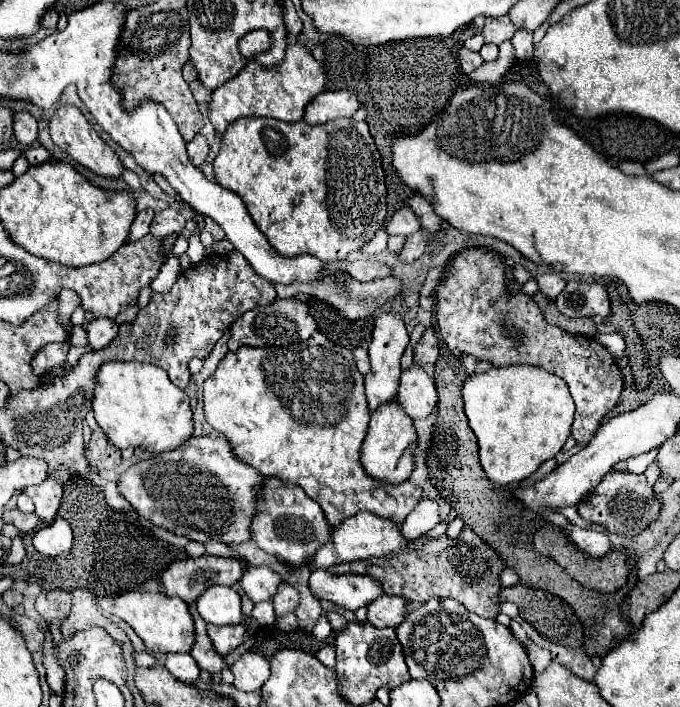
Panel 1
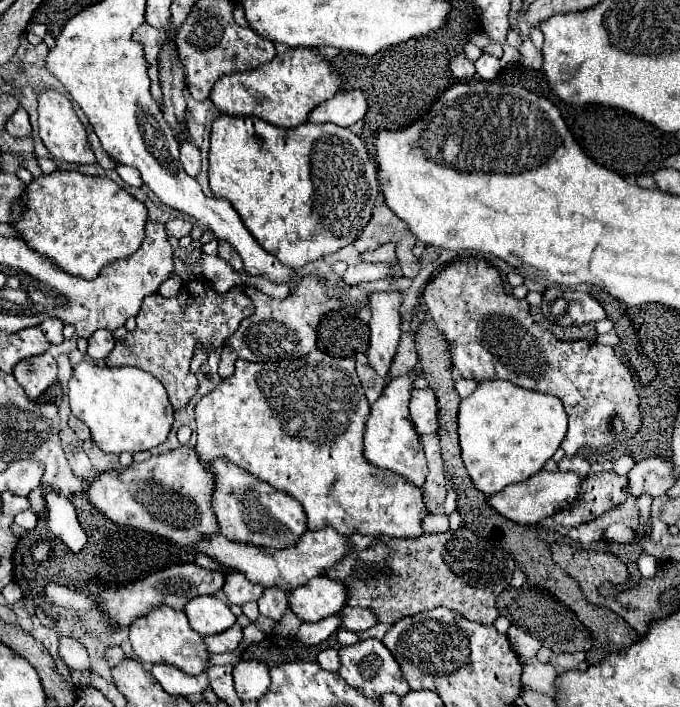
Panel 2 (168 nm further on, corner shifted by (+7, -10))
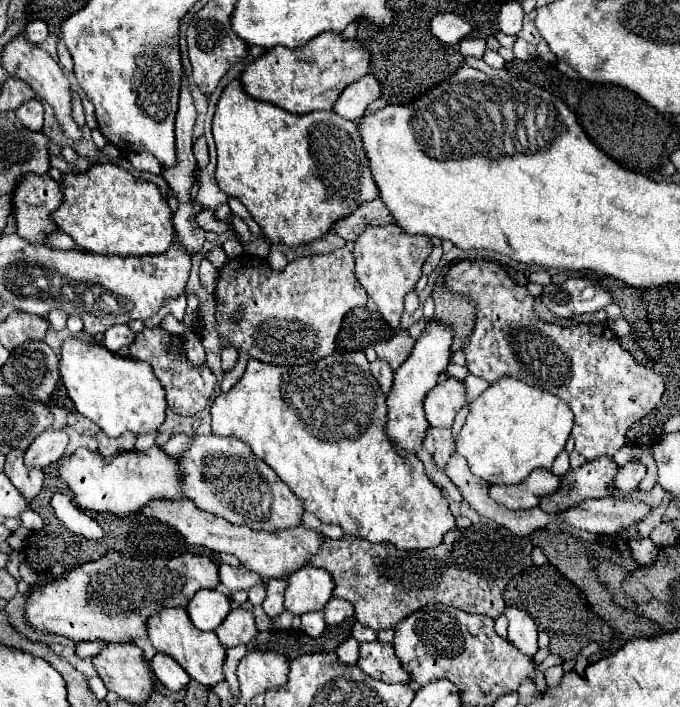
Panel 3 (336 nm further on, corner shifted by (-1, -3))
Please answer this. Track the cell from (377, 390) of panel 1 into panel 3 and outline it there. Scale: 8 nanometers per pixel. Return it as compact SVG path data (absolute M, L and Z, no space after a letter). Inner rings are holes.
M381 225L369 227L357 241L355 241L355 277L357 283L367 291L367 295L375 301L377 309L381 311L383 319L393 331L401 327L403 315L403 297L415 289L415 283L421 277L421 265L429 257L433 243L425 235L409 235L399 225Z

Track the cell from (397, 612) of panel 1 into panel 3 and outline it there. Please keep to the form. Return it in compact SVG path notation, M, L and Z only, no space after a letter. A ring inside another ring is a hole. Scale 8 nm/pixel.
M333 597L333 599L325 605L323 613L325 613L327 625L339 625L339 623L343 623L345 619L355 617L355 607L353 607L349 601L345 601L345 599Z

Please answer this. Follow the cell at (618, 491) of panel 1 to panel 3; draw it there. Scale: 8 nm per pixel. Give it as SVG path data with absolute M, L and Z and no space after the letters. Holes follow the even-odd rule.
M611 457L587 461L579 469L567 471L563 475L563 487L555 495L545 497L539 507L547 513L561 513L585 499L609 497L615 491L617 473L619 467Z

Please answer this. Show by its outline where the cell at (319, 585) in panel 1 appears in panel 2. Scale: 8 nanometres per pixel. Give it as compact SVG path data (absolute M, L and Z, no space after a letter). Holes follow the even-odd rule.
M315 576L311 582L295 588L289 594L289 608L303 622L317 622L337 614L347 600L347 590L341 582L327 576Z

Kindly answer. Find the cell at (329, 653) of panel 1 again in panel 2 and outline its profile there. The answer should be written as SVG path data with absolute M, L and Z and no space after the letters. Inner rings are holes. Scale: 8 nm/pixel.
M329 648L329 650L323 650L319 656L317 656L317 662L319 666L323 666L325 670L331 670L331 672L337 672L339 670L339 650L335 648Z

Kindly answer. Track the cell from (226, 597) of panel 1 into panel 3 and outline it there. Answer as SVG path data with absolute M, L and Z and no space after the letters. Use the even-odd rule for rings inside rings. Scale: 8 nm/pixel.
M201 589L187 605L193 625L201 631L215 631L231 611L231 599L219 589Z

